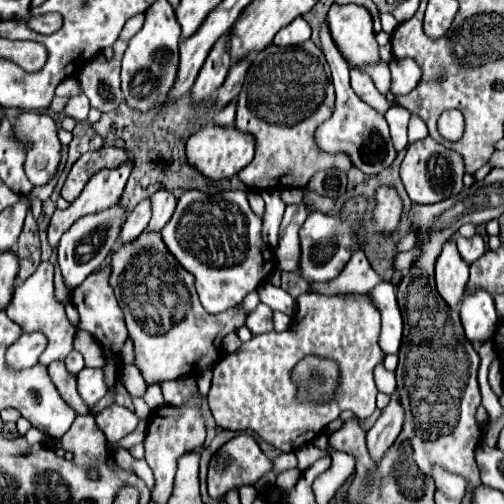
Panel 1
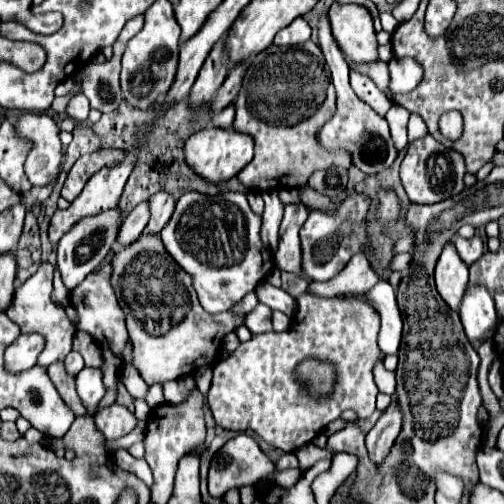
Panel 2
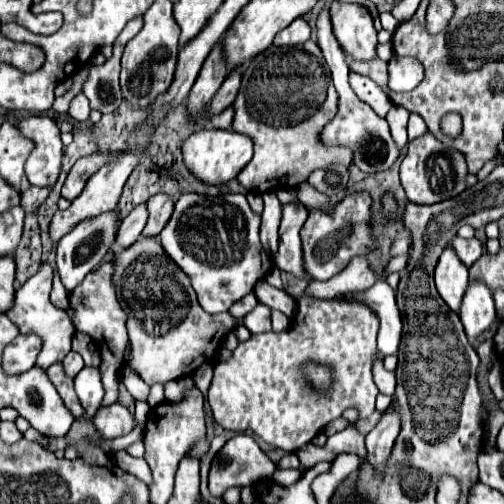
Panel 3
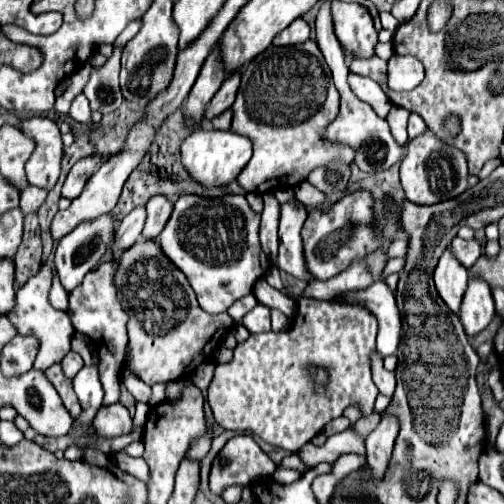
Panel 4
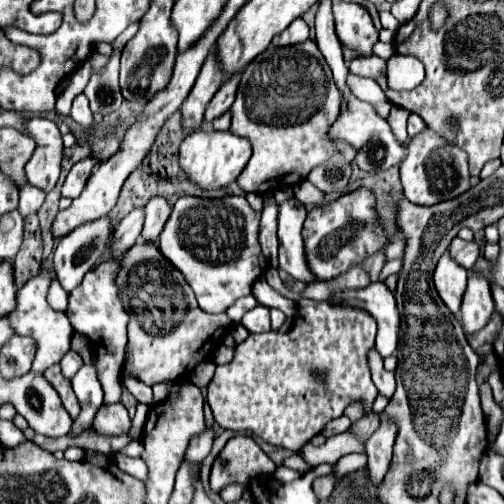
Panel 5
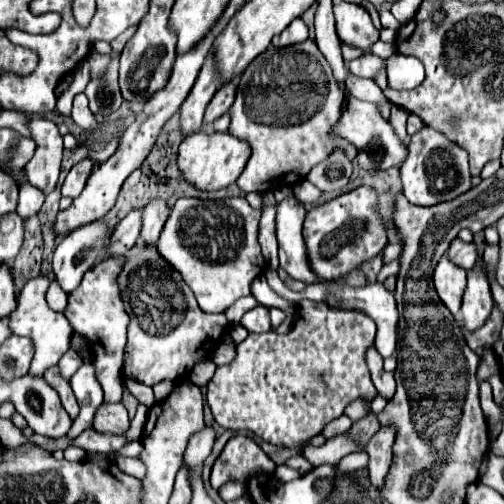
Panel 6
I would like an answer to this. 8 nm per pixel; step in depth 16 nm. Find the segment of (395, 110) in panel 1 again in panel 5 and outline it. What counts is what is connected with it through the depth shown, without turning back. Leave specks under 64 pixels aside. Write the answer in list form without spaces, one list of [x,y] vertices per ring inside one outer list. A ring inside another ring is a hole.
[[[394,105],[387,118],[394,135],[398,138],[399,142],[402,142],[402,144],[404,144],[408,138],[408,134],[406,134],[406,120],[408,120],[408,116],[410,116],[408,110],[402,110],[399,106]]]

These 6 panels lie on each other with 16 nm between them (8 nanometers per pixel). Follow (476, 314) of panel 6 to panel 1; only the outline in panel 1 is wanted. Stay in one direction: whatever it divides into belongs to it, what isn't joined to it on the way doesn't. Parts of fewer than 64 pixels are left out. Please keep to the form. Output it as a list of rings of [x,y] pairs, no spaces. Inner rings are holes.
[[[484,288],[470,290],[460,306],[460,320],[468,340],[474,346],[480,346],[488,338],[498,324],[498,316],[494,310],[494,298]]]

